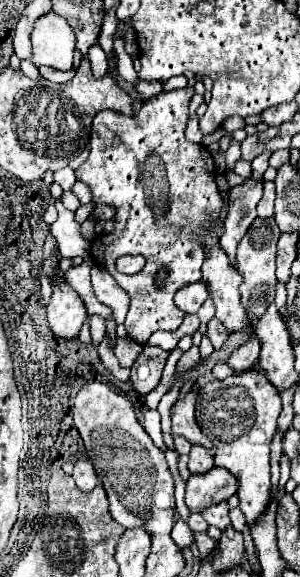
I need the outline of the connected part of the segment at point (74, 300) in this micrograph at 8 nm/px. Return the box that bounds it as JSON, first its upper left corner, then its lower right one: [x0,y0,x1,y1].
[47,266,87,338]

